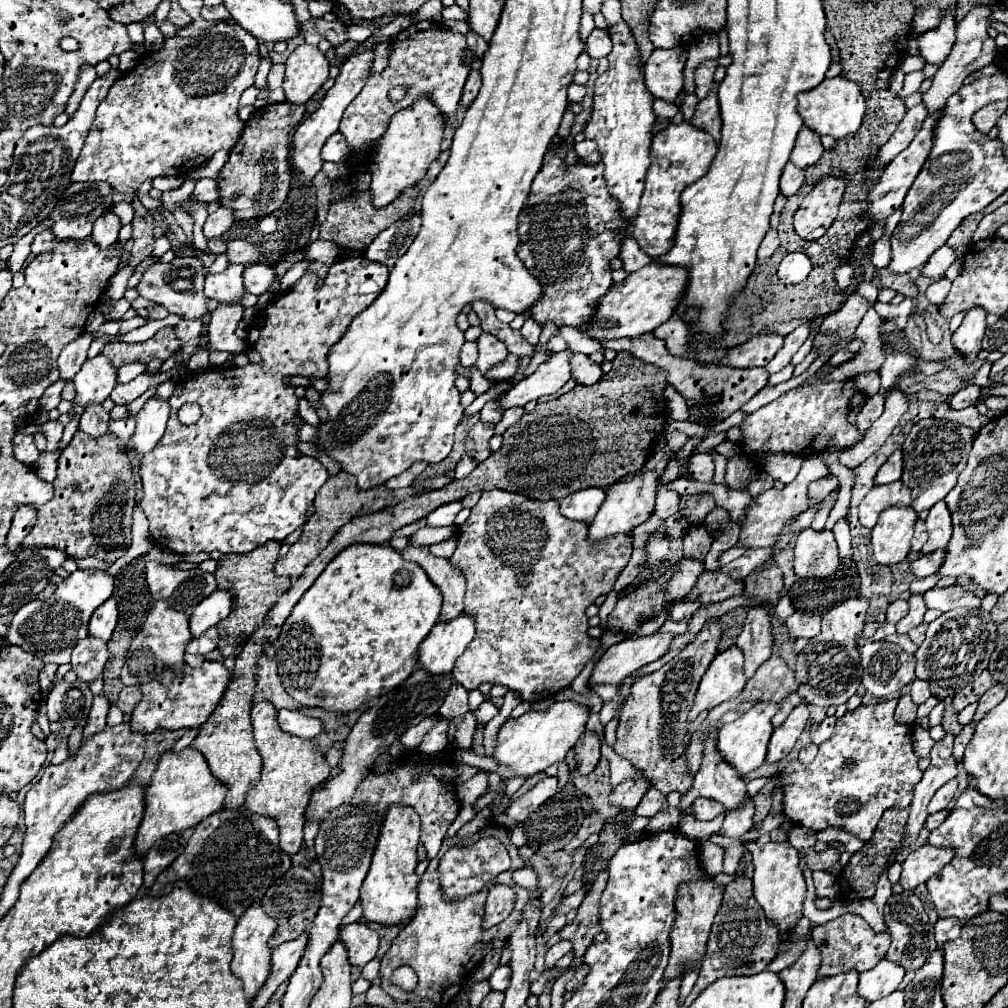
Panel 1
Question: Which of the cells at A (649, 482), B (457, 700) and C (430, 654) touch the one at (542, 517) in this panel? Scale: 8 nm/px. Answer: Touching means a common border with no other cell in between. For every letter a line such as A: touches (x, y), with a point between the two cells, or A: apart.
A: touches (603, 538)
B: touches (463, 686)
C: touches (469, 642)

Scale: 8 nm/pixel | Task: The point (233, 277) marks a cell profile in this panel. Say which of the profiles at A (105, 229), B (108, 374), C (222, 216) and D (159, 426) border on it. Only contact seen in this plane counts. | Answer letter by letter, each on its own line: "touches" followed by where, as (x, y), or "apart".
A: apart
B: apart
C: apart
D: apart

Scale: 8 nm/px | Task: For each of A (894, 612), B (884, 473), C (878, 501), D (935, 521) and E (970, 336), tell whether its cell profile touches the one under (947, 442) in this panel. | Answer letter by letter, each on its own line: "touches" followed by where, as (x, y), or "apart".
A: apart
B: touches (902, 463)
C: touches (909, 489)
D: touches (935, 503)
E: apart

